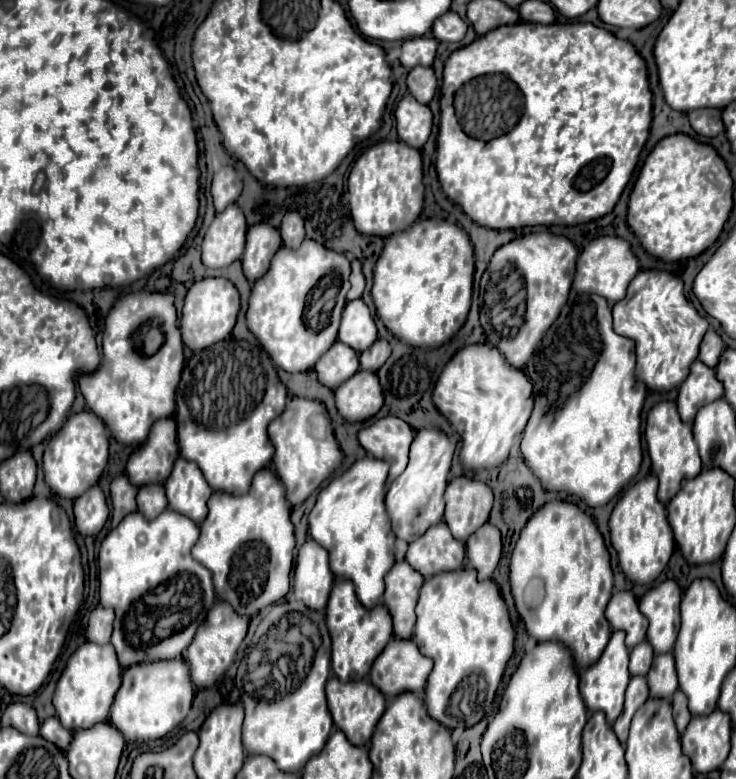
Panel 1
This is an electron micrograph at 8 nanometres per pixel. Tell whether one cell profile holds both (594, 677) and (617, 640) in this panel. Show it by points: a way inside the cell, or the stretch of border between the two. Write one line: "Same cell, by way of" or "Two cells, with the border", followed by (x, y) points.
Same cell, by way of (592, 675), (614, 671)

